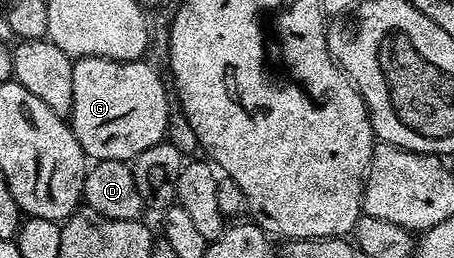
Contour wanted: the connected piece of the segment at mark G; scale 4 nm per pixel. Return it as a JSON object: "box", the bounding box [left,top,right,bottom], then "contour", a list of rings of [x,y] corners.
{"box":[71,58,171,162],"contour":[[[79,58],[73,64],[73,112],[71,125],[73,134],[85,149],[90,159],[119,160],[129,162],[137,158],[139,152],[147,152],[154,144],[166,137],[169,128],[169,104],[171,94],[165,91],[161,78],[148,66],[148,61],[120,62],[110,58]]]}

